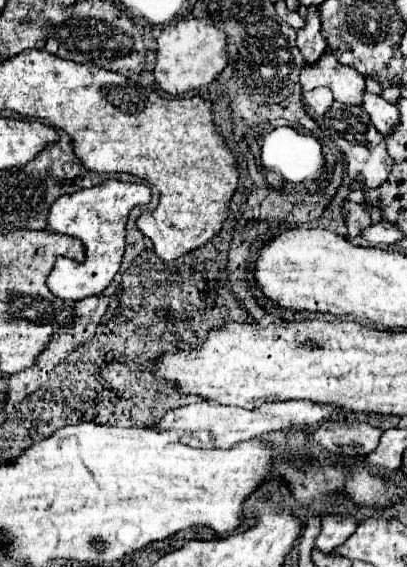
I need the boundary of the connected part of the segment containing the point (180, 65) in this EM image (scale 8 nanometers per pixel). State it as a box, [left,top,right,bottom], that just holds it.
[156,18,226,94]

